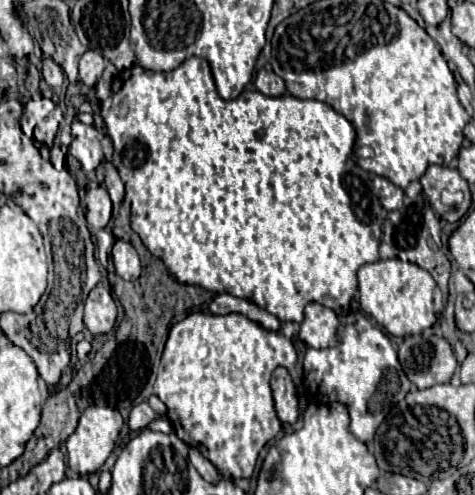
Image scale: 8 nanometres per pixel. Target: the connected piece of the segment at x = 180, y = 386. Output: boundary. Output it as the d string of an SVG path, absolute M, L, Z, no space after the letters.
M190 314L170 330L166 348L162 352L154 392L166 404L166 416L176 434L180 424L180 432L184 434L184 438L180 440L184 440L188 446L198 448L200 454L208 458L224 478L250 478L254 474L260 450L282 428L274 412L274 402L270 398L270 374L278 366L284 366L288 370L298 387L303 379L298 354L282 332L266 330L242 314Z

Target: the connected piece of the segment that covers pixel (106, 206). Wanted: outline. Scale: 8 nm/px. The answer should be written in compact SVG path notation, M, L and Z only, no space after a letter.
M98 186L88 190L86 194L86 220L94 228L104 228L112 218L113 205L108 196L108 190Z

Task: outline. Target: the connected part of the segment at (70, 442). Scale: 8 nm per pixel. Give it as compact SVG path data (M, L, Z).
M90 405L80 422L78 422L78 428L72 432L72 436L66 440L66 450L68 450L68 466L70 470L74 470L76 474L94 474L96 470L100 470L104 466L104 462L108 460L108 456L112 454L114 450L114 444L116 444L116 438L120 434L120 428L122 428L124 420L120 416L118 410L109 406Z

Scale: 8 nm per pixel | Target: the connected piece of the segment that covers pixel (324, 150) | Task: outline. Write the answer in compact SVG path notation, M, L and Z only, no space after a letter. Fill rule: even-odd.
M188 58L184 64L180 64L176 70L172 72L152 72L152 70L144 70L140 66L132 66L130 70L126 72L120 72L112 84L112 94L102 102L100 106L100 116L108 128L108 136L112 138L112 144L114 144L114 158L112 162L116 164L118 172L120 172L120 178L126 186L126 196L130 198L132 202L132 214L130 214L130 222L132 222L132 230L142 238L144 246L158 258L162 258L162 262L166 264L166 268L170 270L172 276L176 276L178 282L184 282L184 284L196 284L196 286L202 286L206 290L216 290L216 292L226 292L226 294L232 294L232 296L238 296L238 298L246 298L254 304L258 304L260 308L264 308L266 312L270 312L272 316L276 316L278 320L282 322L302 322L304 320L304 306L308 302L318 302L322 306L328 306L332 308L336 314L344 314L348 312L350 308L350 300L356 292L356 272L360 266L364 264L370 264L370 262L378 262L380 256L378 256L378 248L380 248L380 240L382 240L382 224L386 220L386 210L382 208L382 204L378 202L376 194L372 192L372 176L362 170L354 160L352 160L352 150L354 150L354 142L356 142L356 130L354 126L342 116L338 114L336 110L332 110L328 104L324 102L318 102L318 100L300 100L300 98L294 98L290 94L284 94L284 96L278 96L278 98L270 98L270 96L264 96L260 92L242 92L236 100L222 100L216 92L216 84L214 84L214 76L212 76L212 70L210 70L210 64L204 60L204 58Z

